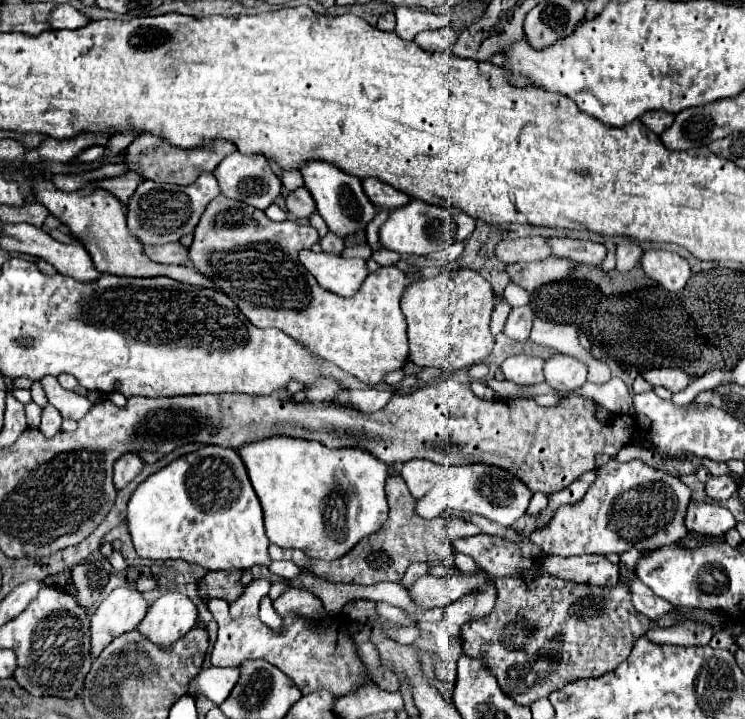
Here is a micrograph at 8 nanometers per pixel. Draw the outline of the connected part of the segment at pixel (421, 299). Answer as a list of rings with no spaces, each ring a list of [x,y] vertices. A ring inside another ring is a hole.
[[[457,268],[411,282],[401,298],[411,348],[409,360],[417,366],[437,366],[445,372],[485,362],[495,346],[495,336],[489,330],[493,306],[491,284],[471,268]]]

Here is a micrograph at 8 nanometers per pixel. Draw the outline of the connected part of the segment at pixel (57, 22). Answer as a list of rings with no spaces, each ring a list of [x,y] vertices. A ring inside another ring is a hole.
[[[55,6],[51,16],[49,16],[49,22],[57,30],[61,30],[61,28],[77,30],[77,28],[87,26],[91,20],[83,12],[79,12],[77,8],[73,8],[73,6]]]

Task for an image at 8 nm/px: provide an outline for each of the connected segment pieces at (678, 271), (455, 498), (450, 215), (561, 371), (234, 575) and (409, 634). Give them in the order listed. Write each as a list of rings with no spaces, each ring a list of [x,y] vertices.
[[[645,250],[641,256],[641,266],[649,278],[671,292],[683,290],[691,276],[687,260],[669,250]]]
[[[463,464],[463,466],[447,466],[447,476],[417,502],[417,512],[423,518],[443,516],[447,508],[455,508],[469,514],[485,516],[501,526],[513,526],[525,514],[525,508],[531,500],[531,490],[511,472],[491,466],[491,464]]]
[[[411,200],[407,206],[389,214],[387,222],[379,228],[379,242],[383,248],[397,254],[421,254],[445,250],[453,242],[465,242],[475,228],[475,220],[453,206],[435,206],[421,200]]]
[[[553,354],[545,360],[545,382],[561,392],[575,390],[587,380],[587,364],[569,354]]]
[[[221,570],[221,572],[209,572],[201,584],[199,584],[199,596],[209,598],[223,598],[227,602],[233,602],[241,596],[243,586],[239,584],[241,574],[233,570]]]
[[[405,626],[405,628],[387,628],[389,636],[393,636],[393,640],[401,642],[401,644],[413,644],[419,636],[421,630],[417,626]]]

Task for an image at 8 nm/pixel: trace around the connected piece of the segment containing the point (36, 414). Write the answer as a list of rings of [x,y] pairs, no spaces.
[[[33,401],[25,405],[25,416],[29,427],[38,428],[41,422],[42,409]]]

